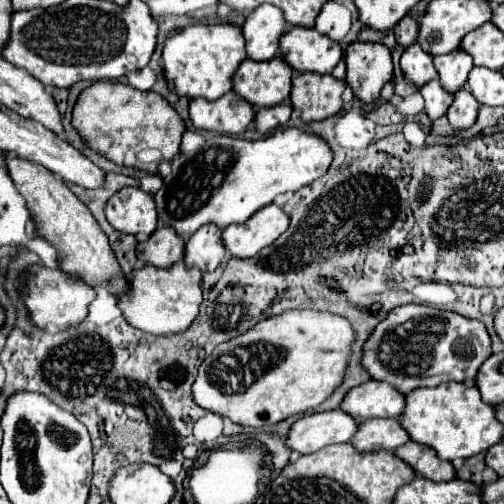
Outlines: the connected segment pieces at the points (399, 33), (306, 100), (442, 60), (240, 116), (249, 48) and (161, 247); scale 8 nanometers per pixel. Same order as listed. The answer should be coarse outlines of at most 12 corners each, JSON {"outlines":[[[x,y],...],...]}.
{"outlines":[[[413,17],[395,25],[395,39],[407,47],[415,41],[419,25]],[[299,73],[291,105],[305,123],[341,111],[345,81]],[[461,49],[437,55],[441,85],[453,95],[463,89],[473,59]],[[231,91],[193,99],[189,117],[203,131],[239,135],[253,107]],[[273,5],[253,9],[243,25],[247,57],[273,59],[285,19]],[[157,229],[137,245],[143,265],[167,269],[181,261],[183,237]]]}

